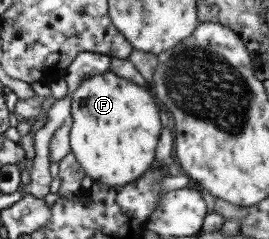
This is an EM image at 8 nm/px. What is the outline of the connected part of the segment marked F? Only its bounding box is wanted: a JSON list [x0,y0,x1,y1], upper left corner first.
[68,70,162,187]

